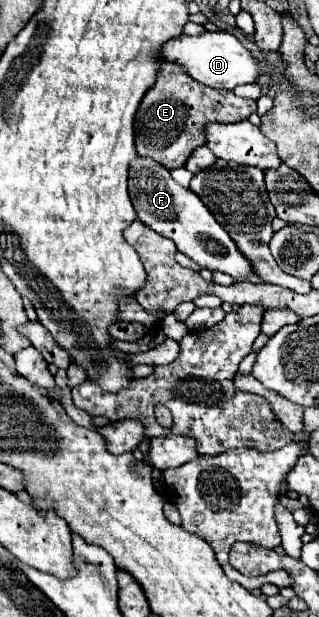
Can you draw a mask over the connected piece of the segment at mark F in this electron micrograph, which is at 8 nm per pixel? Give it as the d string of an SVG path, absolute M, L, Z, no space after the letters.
M138 157L130 163L130 179L128 189L132 197L132 205L138 213L138 219L142 223L150 225L156 233L172 239L184 255L188 255L192 261L196 261L200 267L222 271L234 279L234 283L248 281L254 273L254 267L248 257L240 253L236 243L230 239L230 235L224 231L224 227L214 219L214 215L206 209L206 205L190 191L180 187L172 177L170 171L156 161L148 157Z

